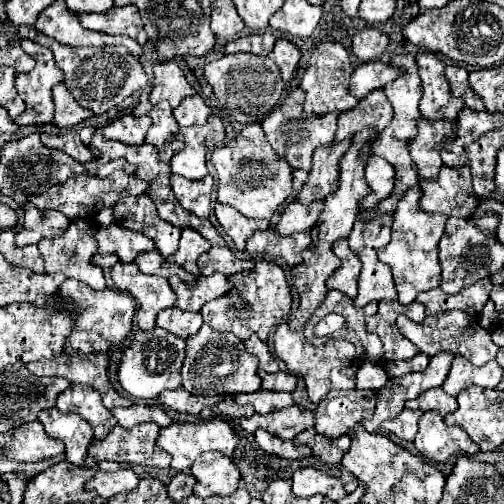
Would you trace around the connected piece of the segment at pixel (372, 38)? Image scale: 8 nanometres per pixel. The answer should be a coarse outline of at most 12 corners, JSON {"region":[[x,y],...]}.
{"region":[[370,27],[356,31],[352,53],[362,61],[378,59],[388,35]]}

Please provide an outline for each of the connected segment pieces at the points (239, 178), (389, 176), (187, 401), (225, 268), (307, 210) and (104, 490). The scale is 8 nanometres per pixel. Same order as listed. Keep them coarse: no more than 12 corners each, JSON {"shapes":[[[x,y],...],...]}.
{"shapes":[[[260,123],[214,149],[218,203],[270,221],[292,167]],[[370,157],[366,181],[372,193],[360,203],[368,209],[388,197],[394,181],[392,167]],[[178,387],[160,393],[170,411],[198,415],[218,397],[192,395]],[[212,247],[198,261],[200,275],[250,270],[228,247]],[[294,201],[280,211],[280,235],[309,231],[322,213],[322,201]],[[132,469],[96,473],[88,491],[114,497],[138,487]]]}

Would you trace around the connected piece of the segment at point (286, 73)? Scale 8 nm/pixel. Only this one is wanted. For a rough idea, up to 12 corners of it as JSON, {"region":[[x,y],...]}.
{"region":[[278,39],[270,59],[282,79],[290,81],[300,61],[300,49]]}

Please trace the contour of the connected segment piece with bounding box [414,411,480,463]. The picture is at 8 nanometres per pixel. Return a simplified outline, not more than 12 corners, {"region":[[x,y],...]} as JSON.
{"region":[[424,413],[414,445],[432,463],[480,451],[462,427]]}

